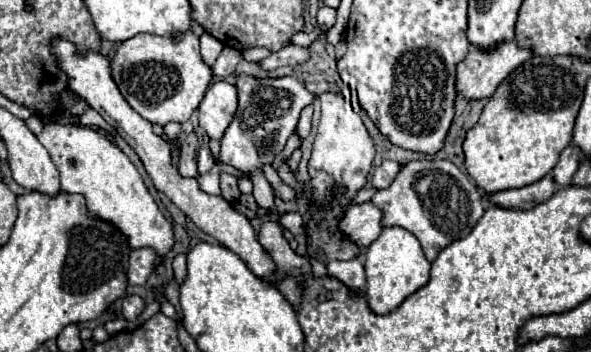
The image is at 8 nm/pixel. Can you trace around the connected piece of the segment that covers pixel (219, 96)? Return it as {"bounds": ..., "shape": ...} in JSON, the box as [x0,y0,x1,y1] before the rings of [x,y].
{"bounds":[199,82,237,138],"shape":[[[215,82],[199,104],[199,126],[209,138],[221,138],[237,110],[237,90],[233,84]]]}

